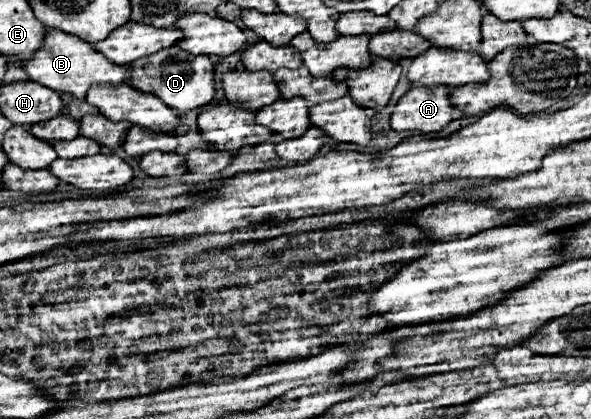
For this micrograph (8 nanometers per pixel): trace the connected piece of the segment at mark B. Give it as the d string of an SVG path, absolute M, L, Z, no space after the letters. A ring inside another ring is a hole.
M46 30L42 46L32 54L32 58L24 60L24 70L32 82L38 82L42 86L48 86L56 92L70 92L76 98L84 98L86 90L92 84L120 84L126 80L130 66L116 66L108 62L100 52L90 48L88 42L64 34L62 30Z

